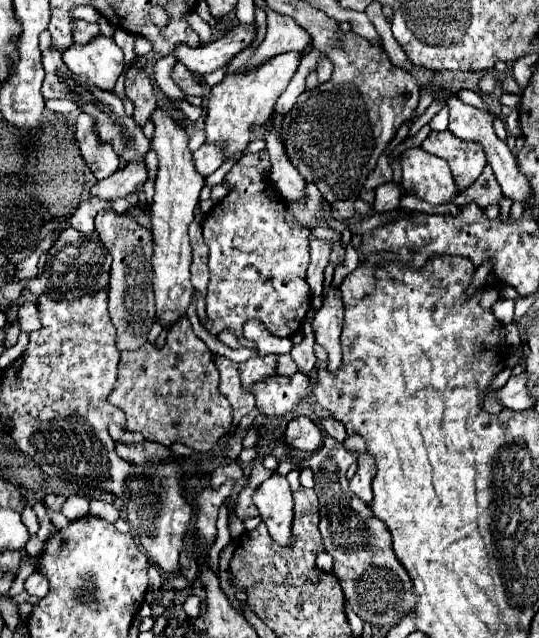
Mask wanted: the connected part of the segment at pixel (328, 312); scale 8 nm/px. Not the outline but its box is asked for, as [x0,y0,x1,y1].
[313,288,343,372]

